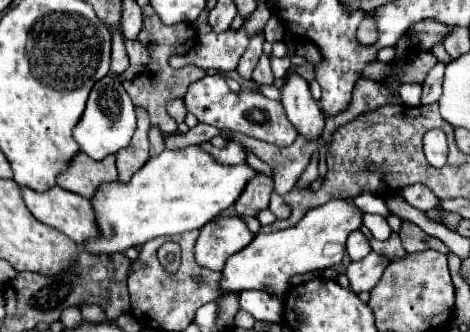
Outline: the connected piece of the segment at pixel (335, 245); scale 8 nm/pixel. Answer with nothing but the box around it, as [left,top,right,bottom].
[221,199,363,295]

